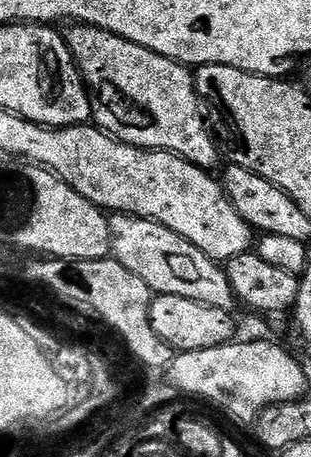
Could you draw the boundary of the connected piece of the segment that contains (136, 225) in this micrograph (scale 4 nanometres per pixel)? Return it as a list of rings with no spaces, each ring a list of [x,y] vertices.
[[[114,213],[109,216],[109,220],[113,258],[118,259],[124,269],[136,273],[136,277],[140,277],[140,281],[144,281],[144,285],[148,285],[154,295],[188,297],[188,301],[200,301],[204,305],[212,305],[212,309],[237,312],[240,300],[225,270],[215,260],[200,253],[192,241],[184,241],[180,233],[172,233],[172,229],[151,219]]]

